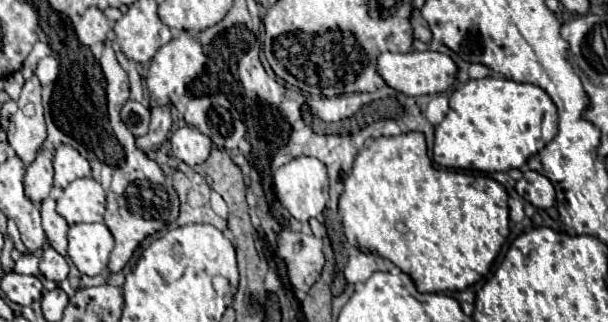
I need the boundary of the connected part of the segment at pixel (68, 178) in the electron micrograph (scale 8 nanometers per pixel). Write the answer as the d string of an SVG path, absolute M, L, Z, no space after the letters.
M62 144L54 152L54 186L66 188L72 180L90 176L88 160L72 146Z

